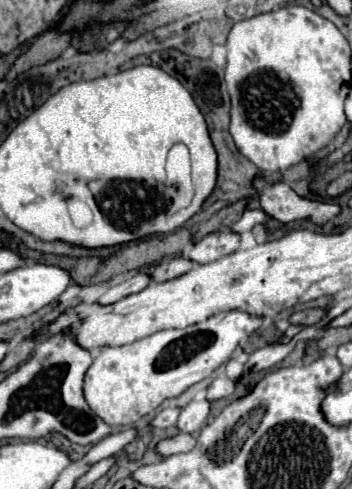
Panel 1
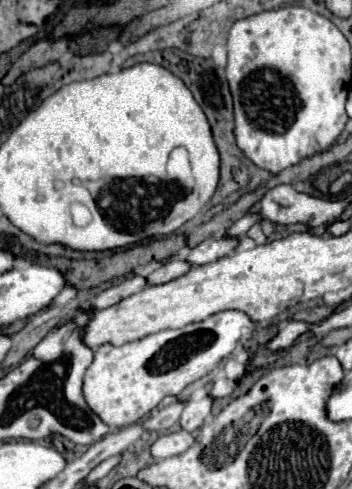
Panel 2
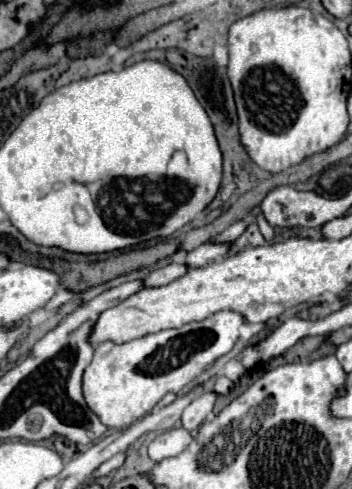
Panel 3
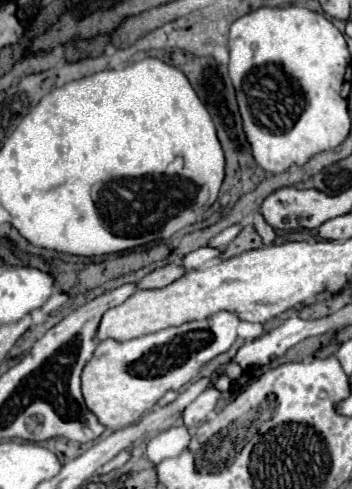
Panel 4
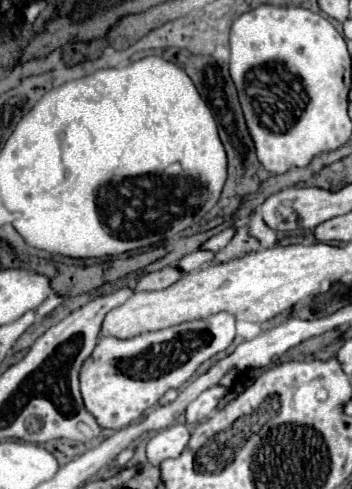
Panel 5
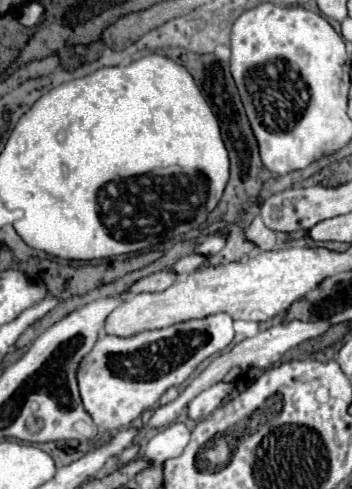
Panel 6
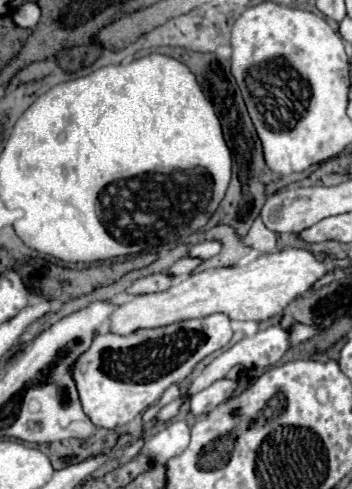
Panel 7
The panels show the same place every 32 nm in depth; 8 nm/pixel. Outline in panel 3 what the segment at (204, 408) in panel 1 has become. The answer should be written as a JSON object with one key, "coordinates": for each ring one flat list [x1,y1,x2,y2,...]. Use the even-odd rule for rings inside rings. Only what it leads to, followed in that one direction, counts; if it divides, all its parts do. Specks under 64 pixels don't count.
{"coordinates":[[206,392,200,398,196,398,192,404,188,404,182,412,182,426,186,430,196,430,212,412,216,402,216,394,214,392]]}

